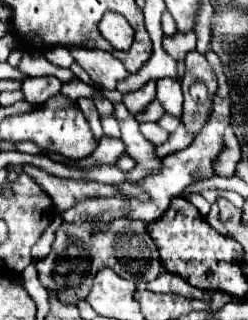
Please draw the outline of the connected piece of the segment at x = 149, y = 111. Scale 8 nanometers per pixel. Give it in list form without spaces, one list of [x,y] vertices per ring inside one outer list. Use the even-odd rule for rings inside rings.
[[[155,99],[155,101],[151,101],[151,103],[149,103],[149,107],[147,107],[141,115],[137,115],[137,121],[141,121],[141,123],[143,123],[143,121],[157,121],[163,113],[165,113],[163,105]]]

